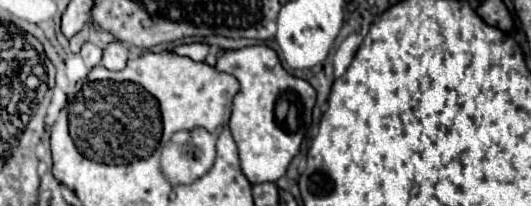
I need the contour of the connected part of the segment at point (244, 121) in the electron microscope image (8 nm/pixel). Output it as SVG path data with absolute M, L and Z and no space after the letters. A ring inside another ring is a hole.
M254 45L234 51L224 51L218 57L218 71L226 71L240 81L240 93L234 97L234 109L230 117L230 131L240 151L240 165L244 177L252 183L278 181L290 161L298 155L306 129L312 123L312 109L316 103L314 87L290 75L274 49L266 45Z

